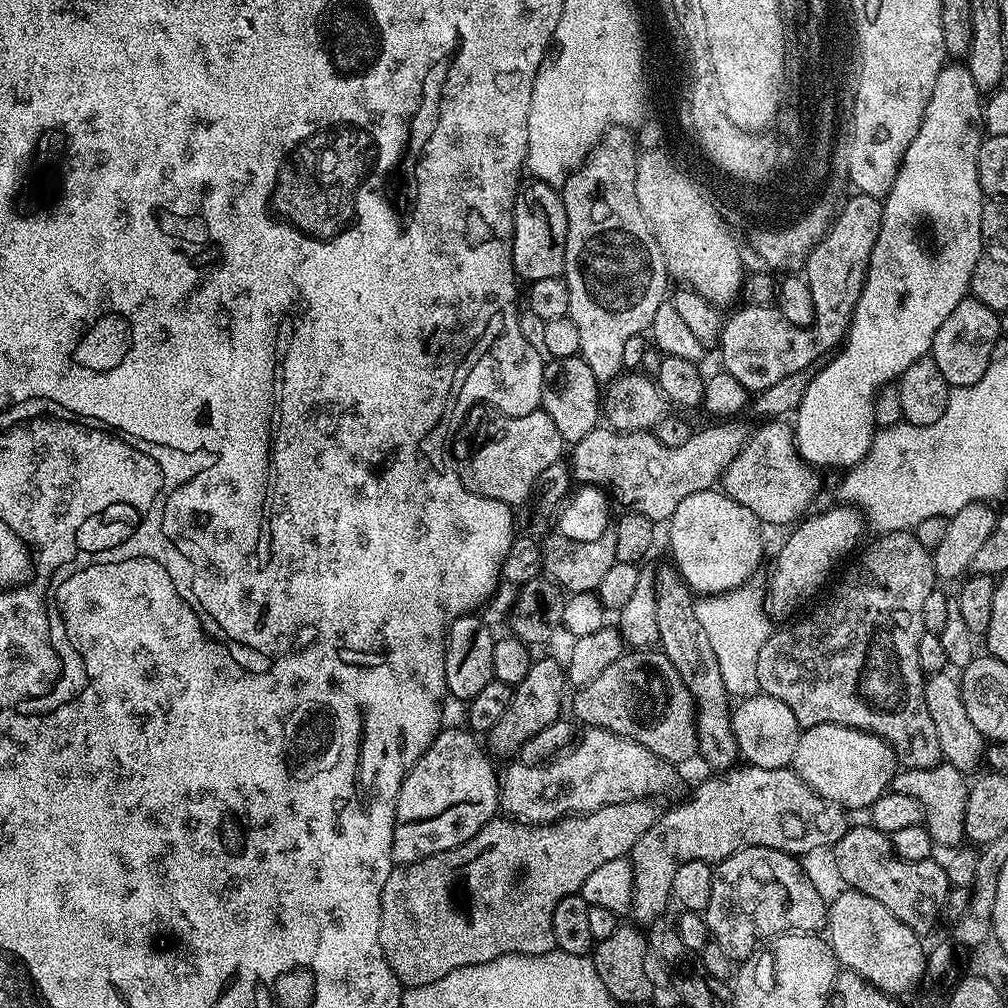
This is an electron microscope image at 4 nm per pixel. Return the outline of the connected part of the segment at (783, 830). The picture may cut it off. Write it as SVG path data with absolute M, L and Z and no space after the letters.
M751 766L733 767L725 771L721 780L708 780L696 788L696 793L685 802L681 808L661 815L638 838L630 853L632 866L632 883L634 899L630 909L635 923L652 924L664 912L664 907L670 904L674 870L687 860L707 860L719 862L726 859L731 852L743 848L780 848L794 857L804 858L807 852L816 852L819 848L827 849L835 845L842 833L846 831L845 813L837 805L829 804L816 792L810 790L802 782L791 767L786 768L754 768Z

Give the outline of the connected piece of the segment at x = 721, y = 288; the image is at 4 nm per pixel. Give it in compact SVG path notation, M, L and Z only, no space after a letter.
M667 151L664 152L648 152L645 156L643 153L637 159L634 190L638 194L642 218L646 218L646 226L662 250L669 277L675 283L677 280L680 286L687 285L713 306L739 301L746 269L733 229L718 213L705 189L691 176L692 181L687 176L689 173Z

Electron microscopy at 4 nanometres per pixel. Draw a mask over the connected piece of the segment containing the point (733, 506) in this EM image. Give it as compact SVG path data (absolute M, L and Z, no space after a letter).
M723 491L690 494L690 498L678 502L678 510L674 510L667 528L672 552L676 555L674 567L693 593L701 597L729 592L745 583L760 560L760 521Z

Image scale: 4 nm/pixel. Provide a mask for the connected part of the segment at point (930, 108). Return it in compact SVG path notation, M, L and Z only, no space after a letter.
M960 62L945 63L938 74L934 90L930 94L930 102L924 111L918 134L914 138L914 142L910 142L910 146L902 158L900 173L894 178L892 189L889 190L888 195L883 197L884 213L880 223L880 233L874 242L874 250L868 259L868 275L864 277L864 289L856 303L856 309L852 315L852 325L849 326L848 334L842 341L842 347L835 353L837 356L821 372L817 371L813 375L812 381L806 386L806 394L794 413L796 448L799 450L800 458L805 465L817 470L823 470L823 468L851 470L862 462L862 458L870 450L873 436L878 431L878 425L874 418L874 400L877 392L884 385L893 383L915 360L923 360L931 353L934 334L938 330L938 326L942 326L942 322L946 322L946 314L950 314L950 310L954 310L954 306L958 306L958 302L969 295L974 266L979 262L982 255L980 231L982 230L982 206L986 199L978 182L978 170L976 169L976 155L982 139L981 124L982 94L974 86L974 82L970 78L970 70Z

